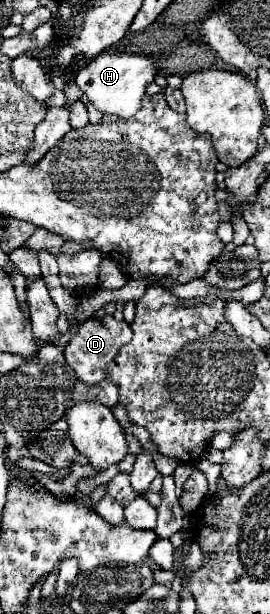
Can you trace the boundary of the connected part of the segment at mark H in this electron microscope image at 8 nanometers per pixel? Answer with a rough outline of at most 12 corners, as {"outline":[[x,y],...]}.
{"outline":[[108,50],[74,78],[102,116],[130,118],[158,66]]}

